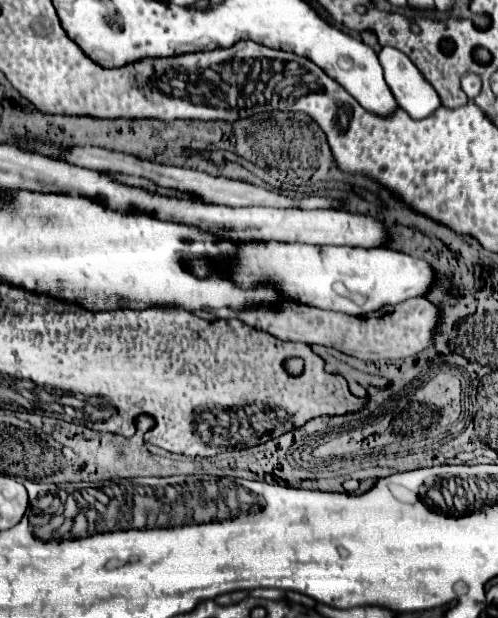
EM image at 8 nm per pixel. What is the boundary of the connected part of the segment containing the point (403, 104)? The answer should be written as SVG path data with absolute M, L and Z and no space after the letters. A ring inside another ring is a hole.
M382 48L378 54L380 64L384 68L384 78L400 108L410 114L414 120L422 120L432 116L440 106L440 98L436 90L422 78L420 70L412 64L412 60L396 48Z

